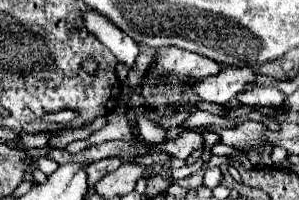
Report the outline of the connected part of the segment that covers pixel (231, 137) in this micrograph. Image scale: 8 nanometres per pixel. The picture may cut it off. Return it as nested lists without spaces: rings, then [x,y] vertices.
[[[244,122],[236,128],[222,128],[218,130],[222,144],[232,148],[252,148],[260,146],[264,140],[264,132],[268,128],[262,122]]]

